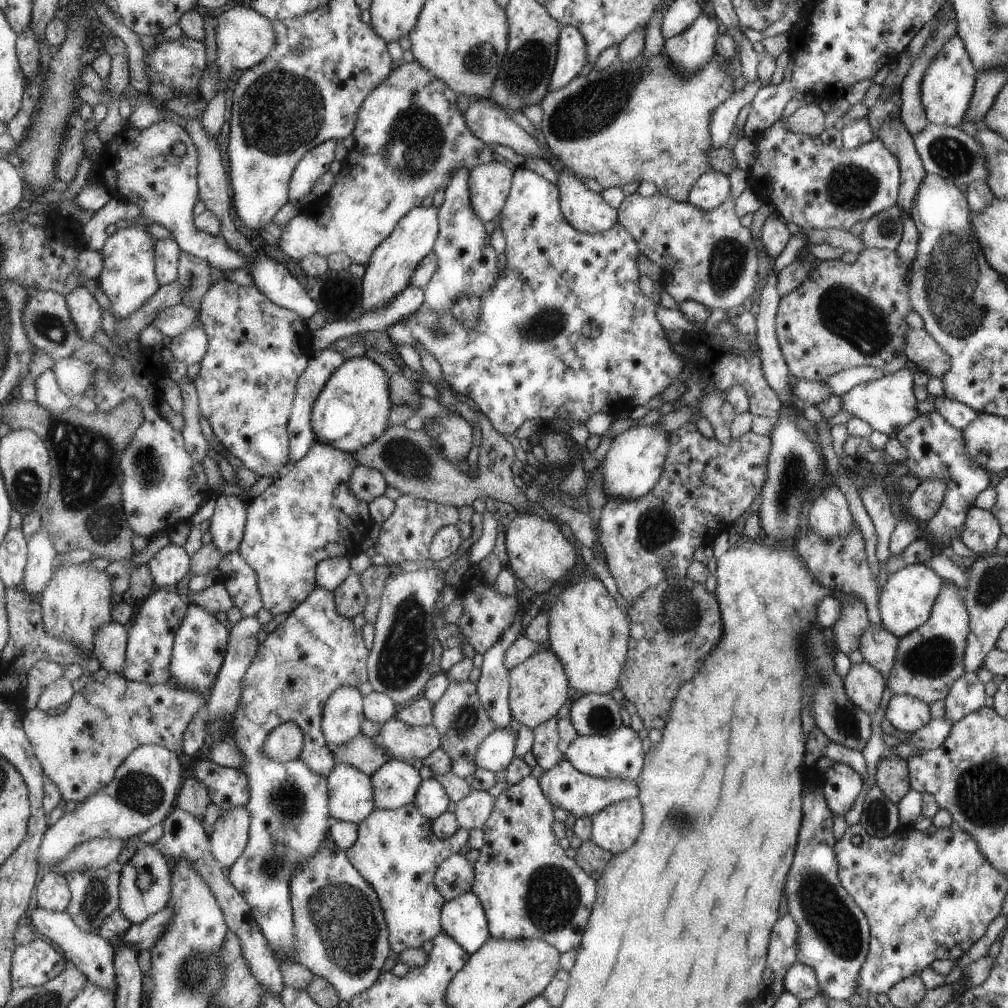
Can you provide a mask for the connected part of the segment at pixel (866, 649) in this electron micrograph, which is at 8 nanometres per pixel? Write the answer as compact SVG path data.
M869 624L858 641L858 650L863 661L877 668L886 678L894 668L898 644L898 638L881 624Z

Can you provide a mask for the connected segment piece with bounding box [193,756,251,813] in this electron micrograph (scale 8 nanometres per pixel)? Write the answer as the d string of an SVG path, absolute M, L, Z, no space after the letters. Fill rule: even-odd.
M198 756L193 772L195 778L207 786L211 803L219 808L220 813L248 805L251 790L241 769L220 766L209 758Z

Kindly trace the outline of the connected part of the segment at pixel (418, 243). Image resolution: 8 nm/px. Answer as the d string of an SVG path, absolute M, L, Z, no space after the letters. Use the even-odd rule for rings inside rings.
M431 204L429 207L417 206L399 220L398 228L373 252L363 278L362 308L365 312L377 312L379 308L391 304L405 288L411 284L415 270L428 255L434 252L441 230L439 221L440 207Z

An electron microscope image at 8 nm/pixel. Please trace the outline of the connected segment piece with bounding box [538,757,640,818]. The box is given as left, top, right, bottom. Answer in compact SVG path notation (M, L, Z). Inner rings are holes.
M567 757L561 760L560 764L551 768L538 779L541 782L543 791L552 806L559 806L567 814L574 817L592 816L595 812L602 811L609 804L637 797L639 794L638 780L623 780L623 778L596 778L582 774L575 769Z

